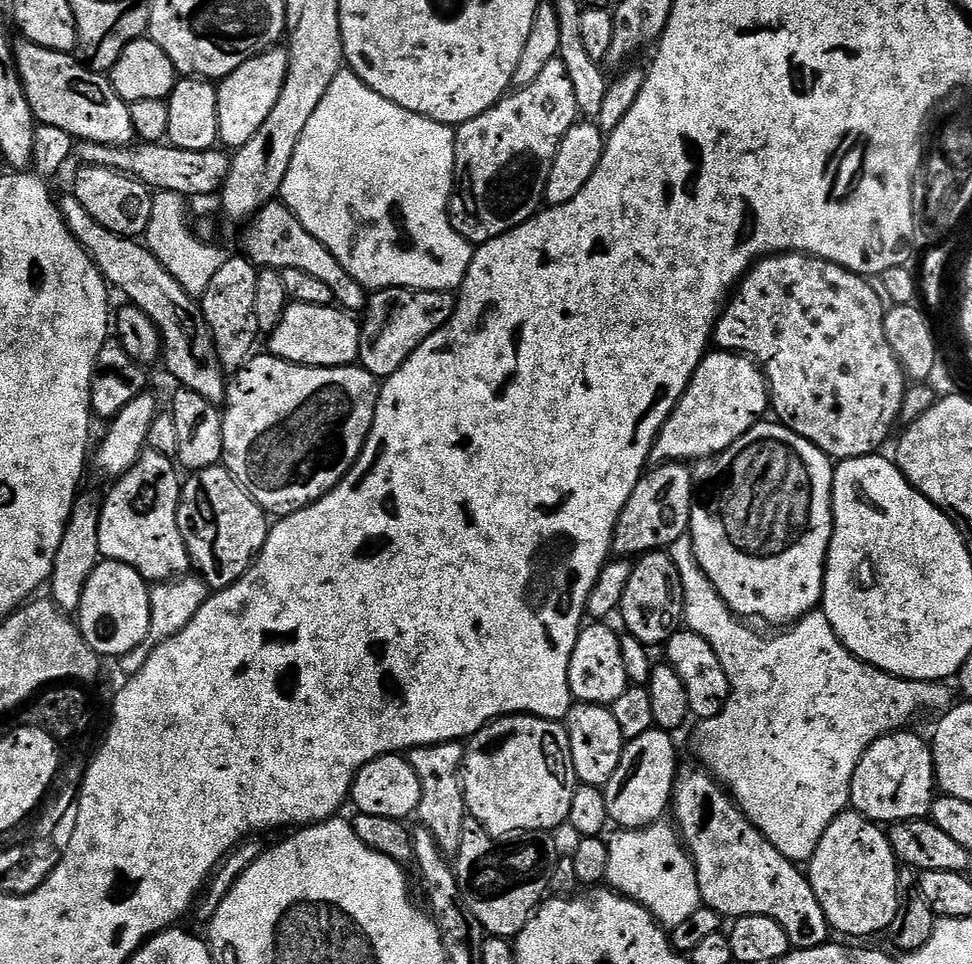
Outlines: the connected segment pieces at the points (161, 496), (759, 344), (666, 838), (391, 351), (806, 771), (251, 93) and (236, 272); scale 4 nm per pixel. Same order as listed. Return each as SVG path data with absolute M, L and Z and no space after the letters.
M146 450L138 458L138 462L133 468L126 473L126 475L119 477L115 481L116 484L108 492L108 497L103 497L101 506L100 506L100 521L98 522L98 546L100 547L100 555L103 559L113 560L114 562L122 562L126 566L130 566L134 570L140 572L140 577L149 582L163 582L166 580L177 579L189 571L193 567L192 557L188 554L188 547L186 542L182 538L182 534L178 530L178 506L180 505L180 489L182 487L182 476L179 476L176 473L177 465L173 463L169 457L158 454L151 450Z
M777 254L767 257L759 262L753 263L748 269L744 279L733 291L730 299L725 303L719 320L716 321L714 333L714 344L717 349L726 352L739 352L760 365L765 380L768 381L770 389L770 400L774 405L779 419L790 430L794 430L802 438L806 438L814 446L818 446L833 461L839 462L858 458L859 456L870 456L881 451L880 448L888 440L892 427L897 427L904 401L904 390L906 377L904 367L898 362L890 342L886 338L884 329L884 308L878 300L874 291L870 290L867 279L857 276L854 272L847 272L845 268L839 268L837 264L831 264L829 260L818 260L814 256L803 254Z
M657 822L645 828L625 828L607 841L610 863L606 865L607 887L629 896L646 908L665 929L686 922L702 907L698 874L679 831L671 823Z
M381 288L367 297L360 325L359 363L372 376L393 376L418 350L418 346L434 330L438 330L452 317L456 309L456 296L452 292L414 292L411 288Z
M691 535L678 538L678 542L672 544L670 555L674 566L678 566L678 578L682 578L682 590L684 591L683 627L687 631L706 638L706 642L710 642L710 650L714 650L714 654L718 654L718 662L722 662L722 666L726 670L728 681L732 687L724 709L714 718L701 720L695 725L697 727L696 752L700 755L701 762L704 763L701 765L728 789L732 799L736 801L737 808L741 808L744 811L748 821L786 859L793 862L807 862L811 860L812 855L818 850L818 842L822 842L822 834L826 834L826 830L830 830L830 822L834 822L834 818L841 816L849 807L852 799L854 770L858 770L858 762L862 758L862 754L866 754L866 750L878 738L887 736L889 732L903 729L907 725L904 723L916 711L936 712L935 714L943 713L954 700L948 688L949 685L944 682L922 682L918 680L903 680L897 676L887 676L882 670L878 670L874 666L862 662L834 634L834 626L830 626L830 618L826 618L826 614L822 610L806 613L795 624L777 631L780 632L777 636L763 636L762 633L755 632L748 625L751 623L747 619L741 618L735 612L732 612L730 606L722 598L722 594L718 594L718 590L714 590L714 582L710 582L710 578L706 576L702 570L702 566L698 562Z
M277 46L250 58L250 62L242 62L238 70L219 81L216 90L219 143L225 149L235 150L246 146L246 142L250 142L250 138L262 130L262 122L266 122L270 110L274 110L274 102L278 102L278 94L282 94L287 73L288 53L283 47Z
M237 254L229 260L227 257L221 263L218 274L214 274L206 294L199 297L200 310L204 313L204 321L209 332L212 333L212 341L225 373L235 374L250 359L254 352L252 347L256 344L256 336L261 335L258 318L254 314L256 286L258 286L257 265L247 256Z

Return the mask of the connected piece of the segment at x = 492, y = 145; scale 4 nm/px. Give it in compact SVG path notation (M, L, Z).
M556 59L543 68L542 74L538 74L538 79L530 82L530 86L515 89L478 118L459 125L455 129L456 178L450 205L454 230L458 230L458 234L462 234L462 238L466 238L469 244L479 246L522 226L522 222L541 211L552 160L558 154L558 146L566 130L570 130L570 126L577 120L570 74L566 74L566 66L561 60Z

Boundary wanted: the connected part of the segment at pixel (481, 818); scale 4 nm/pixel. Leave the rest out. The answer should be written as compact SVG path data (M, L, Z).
M517 714L493 720L482 732L467 741L462 769L464 801L471 819L483 824L492 836L501 838L526 832L556 830L567 821L570 802L578 787L572 751L568 741L568 729L555 720L543 720L537 716Z

